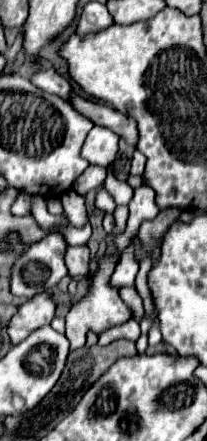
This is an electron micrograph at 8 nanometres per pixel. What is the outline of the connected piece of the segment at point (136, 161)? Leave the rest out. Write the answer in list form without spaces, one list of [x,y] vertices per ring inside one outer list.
[[[136,150],[136,152],[132,154],[132,158],[130,158],[130,174],[140,176],[140,174],[144,172],[144,164],[146,164],[146,156]]]

